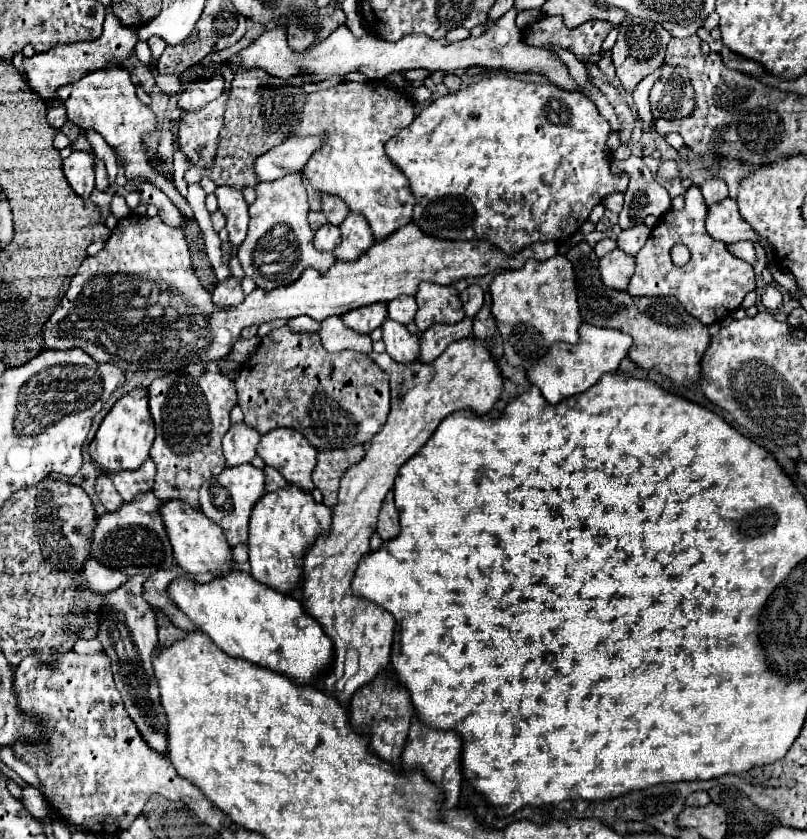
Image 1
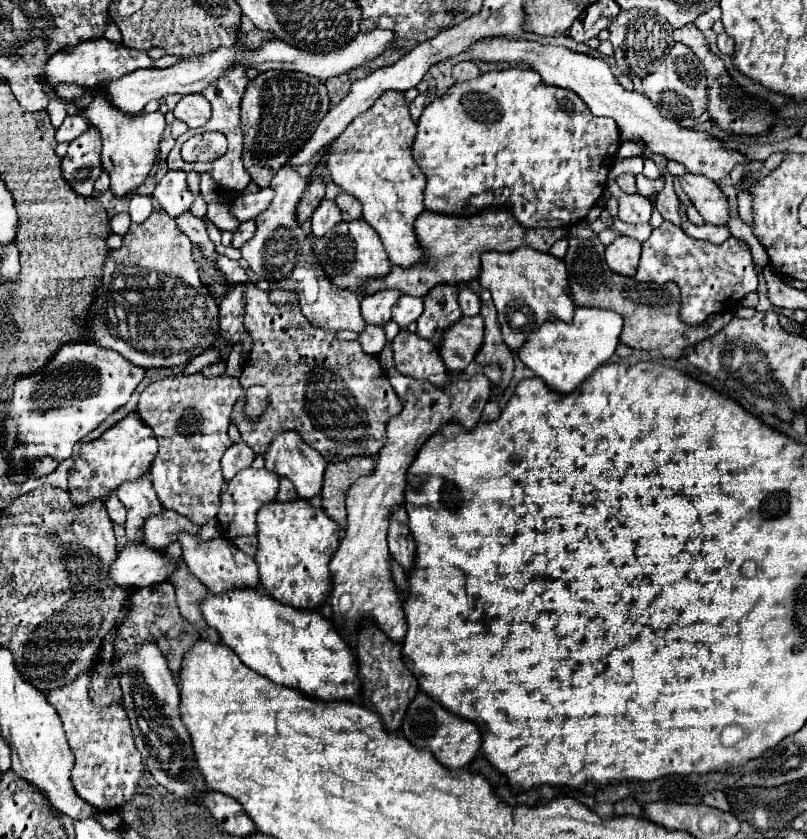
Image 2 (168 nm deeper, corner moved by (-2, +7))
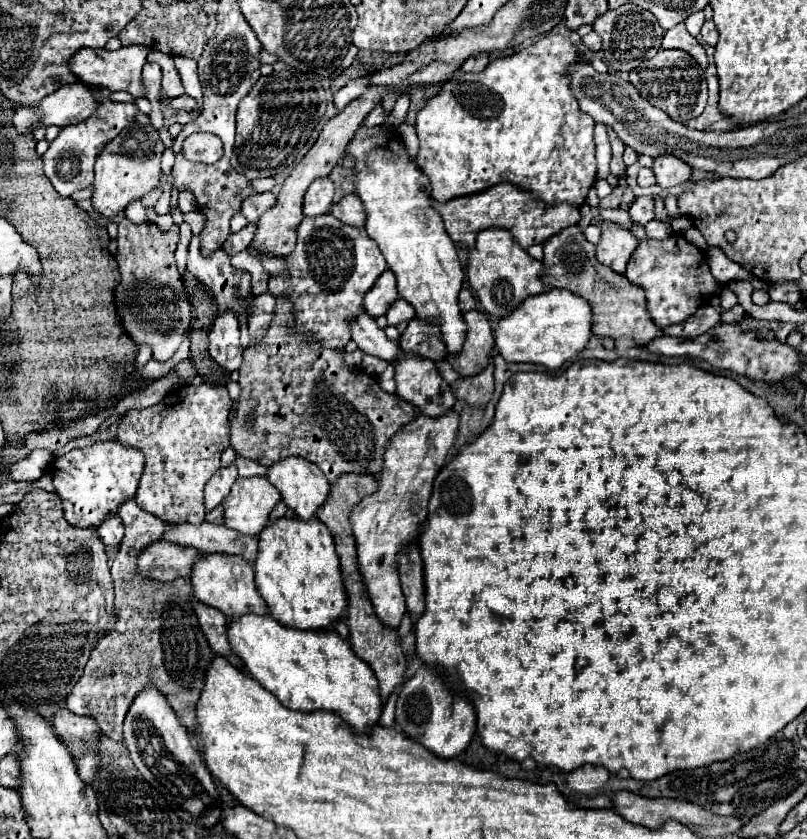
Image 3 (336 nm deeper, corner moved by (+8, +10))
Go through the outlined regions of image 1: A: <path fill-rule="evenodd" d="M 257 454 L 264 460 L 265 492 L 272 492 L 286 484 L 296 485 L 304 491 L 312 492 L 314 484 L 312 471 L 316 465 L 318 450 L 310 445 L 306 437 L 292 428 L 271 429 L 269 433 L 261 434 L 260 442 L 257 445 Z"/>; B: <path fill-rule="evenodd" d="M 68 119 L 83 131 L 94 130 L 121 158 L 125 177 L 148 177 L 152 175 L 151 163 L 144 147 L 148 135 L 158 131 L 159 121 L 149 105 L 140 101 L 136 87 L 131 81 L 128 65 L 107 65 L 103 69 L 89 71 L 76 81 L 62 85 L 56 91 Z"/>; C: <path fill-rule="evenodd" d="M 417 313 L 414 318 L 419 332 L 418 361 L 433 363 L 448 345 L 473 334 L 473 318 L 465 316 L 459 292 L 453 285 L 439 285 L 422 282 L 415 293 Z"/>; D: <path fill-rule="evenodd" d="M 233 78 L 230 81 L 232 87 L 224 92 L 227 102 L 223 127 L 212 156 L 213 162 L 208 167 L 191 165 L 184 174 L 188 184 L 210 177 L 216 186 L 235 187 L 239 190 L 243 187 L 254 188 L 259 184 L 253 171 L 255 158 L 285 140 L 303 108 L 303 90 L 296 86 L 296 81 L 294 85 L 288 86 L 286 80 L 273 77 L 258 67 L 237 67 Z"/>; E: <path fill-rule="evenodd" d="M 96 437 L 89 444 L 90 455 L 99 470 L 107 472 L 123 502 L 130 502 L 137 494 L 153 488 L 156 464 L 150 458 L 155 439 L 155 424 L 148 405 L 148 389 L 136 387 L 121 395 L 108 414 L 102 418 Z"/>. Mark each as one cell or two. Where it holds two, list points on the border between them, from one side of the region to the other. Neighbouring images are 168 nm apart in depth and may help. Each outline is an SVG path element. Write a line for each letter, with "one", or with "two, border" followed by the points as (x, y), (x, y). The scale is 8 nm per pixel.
A: two, border (266, 466), (273, 466), (287, 483)
B: one
C: two, border (465, 316), (453, 324), (435, 322), (420, 332)
D: one
E: two, border (149, 458), (137, 468), (119, 469), (112, 476)

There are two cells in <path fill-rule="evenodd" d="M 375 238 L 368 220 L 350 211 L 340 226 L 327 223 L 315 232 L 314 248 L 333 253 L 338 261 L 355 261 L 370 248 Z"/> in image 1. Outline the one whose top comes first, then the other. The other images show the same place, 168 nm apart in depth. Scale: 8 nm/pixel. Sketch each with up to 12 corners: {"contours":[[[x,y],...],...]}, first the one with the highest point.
{"contours":[[[350,211],[339,226],[338,261],[355,261],[375,238],[368,220]],[[327,223],[313,238],[314,248],[333,253],[340,242],[339,226]]]}

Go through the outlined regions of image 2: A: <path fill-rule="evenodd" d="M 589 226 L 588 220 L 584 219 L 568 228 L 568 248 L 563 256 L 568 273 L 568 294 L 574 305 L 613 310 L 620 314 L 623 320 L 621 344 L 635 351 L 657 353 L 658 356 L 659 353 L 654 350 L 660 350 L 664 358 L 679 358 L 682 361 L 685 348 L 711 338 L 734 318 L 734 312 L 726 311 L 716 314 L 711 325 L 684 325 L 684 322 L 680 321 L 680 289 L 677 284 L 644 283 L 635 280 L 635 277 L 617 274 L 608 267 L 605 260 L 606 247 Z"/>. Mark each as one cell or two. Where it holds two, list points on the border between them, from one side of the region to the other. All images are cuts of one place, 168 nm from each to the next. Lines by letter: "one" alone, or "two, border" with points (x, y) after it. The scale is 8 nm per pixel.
A: one

